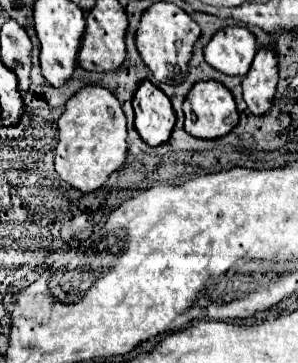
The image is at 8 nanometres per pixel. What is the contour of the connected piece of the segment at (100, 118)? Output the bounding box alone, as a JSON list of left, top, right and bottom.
[56,85,126,193]

